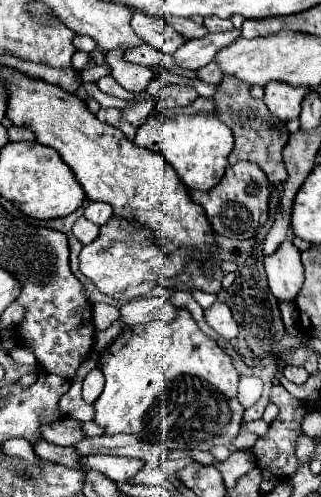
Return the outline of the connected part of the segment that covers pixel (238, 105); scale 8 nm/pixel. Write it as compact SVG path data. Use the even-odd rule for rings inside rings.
M233 75L223 77L211 101L215 103L215 115L233 131L233 137L235 137L235 147L229 155L229 165L237 161L253 161L265 171L271 187L285 183L289 175L281 157L281 149L288 141L289 132L286 122L269 113L263 101L253 99L249 95L249 85L243 85L239 79L233 79Z

